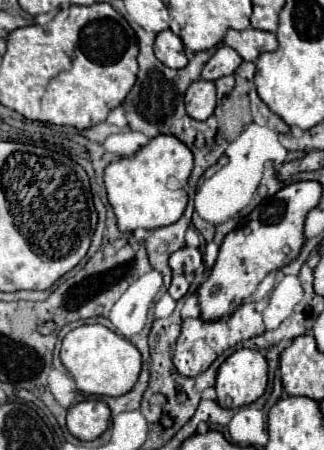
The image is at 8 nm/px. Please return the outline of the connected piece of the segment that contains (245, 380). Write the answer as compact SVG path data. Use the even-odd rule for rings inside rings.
M256 349L234 351L218 369L216 393L218 405L236 409L254 403L268 385L266 357Z

